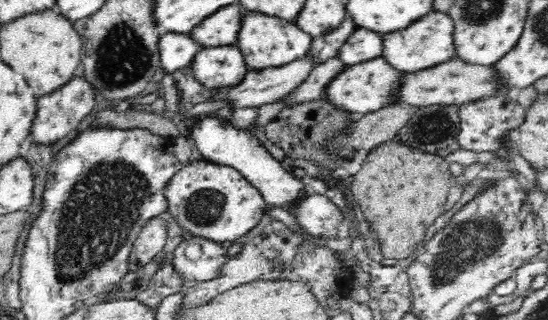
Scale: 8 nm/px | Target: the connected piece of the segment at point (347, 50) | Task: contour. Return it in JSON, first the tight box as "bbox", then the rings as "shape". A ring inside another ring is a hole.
{"bbox":[337,27,383,66],"shape":[[[358,27],[355,34],[343,43],[337,57],[349,66],[383,57],[383,33]]]}

